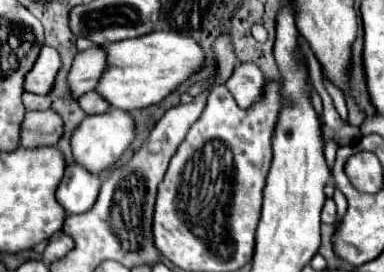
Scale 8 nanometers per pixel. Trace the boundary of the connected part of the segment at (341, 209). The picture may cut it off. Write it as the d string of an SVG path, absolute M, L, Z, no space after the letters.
M334 188L334 190L335 191L334 191L334 195L333 195L333 200L337 207L337 219L336 219L336 222L334 223L336 225L343 218L343 216L347 210L347 200L346 200L345 196L340 192L339 189Z

